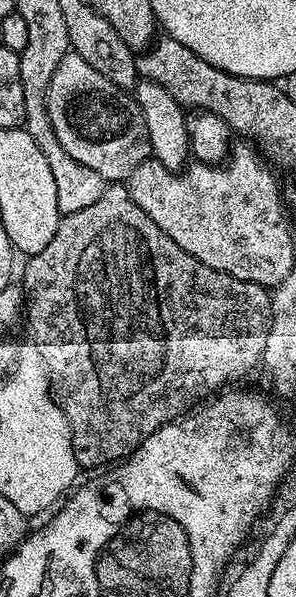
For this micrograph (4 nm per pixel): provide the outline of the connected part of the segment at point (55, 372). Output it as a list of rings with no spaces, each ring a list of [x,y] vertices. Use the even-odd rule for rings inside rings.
[[[109,184],[102,191],[102,199],[97,199],[91,207],[63,214],[58,223],[58,231],[54,231],[54,239],[50,239],[50,243],[46,243],[42,251],[31,254],[27,261],[22,288],[26,294],[28,329],[32,332],[30,341],[39,349],[44,368],[48,370],[48,388],[52,390],[52,400],[70,423],[74,455],[81,470],[123,461],[155,429],[180,420],[184,414],[191,413],[217,391],[239,382],[236,381],[239,377],[246,376],[255,365],[261,364],[266,347],[268,322],[272,316],[269,290],[258,283],[234,279],[222,271],[214,271],[214,267],[206,267],[206,263],[182,251],[182,247],[178,247],[178,243],[174,243],[174,239],[170,239],[170,235],[166,235],[166,231],[162,231],[158,223],[154,223],[154,219],[150,219],[150,215],[146,215],[146,211],[142,211],[142,207],[132,201],[127,184]]]

